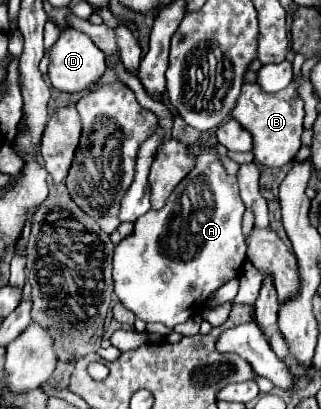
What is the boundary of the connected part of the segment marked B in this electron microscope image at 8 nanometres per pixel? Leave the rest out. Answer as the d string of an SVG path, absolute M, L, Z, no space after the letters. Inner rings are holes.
M292 81L286 89L278 93L266 93L256 83L244 83L232 117L252 133L254 159L264 167L282 167L290 163L298 153L304 119L304 101L298 93L296 81Z

